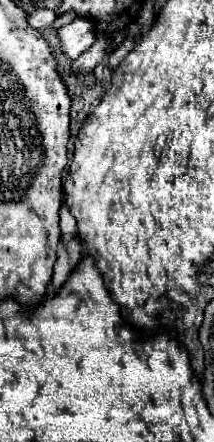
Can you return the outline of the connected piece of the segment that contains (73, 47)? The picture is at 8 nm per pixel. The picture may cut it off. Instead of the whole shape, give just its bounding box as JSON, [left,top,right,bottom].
[58,17,96,59]

